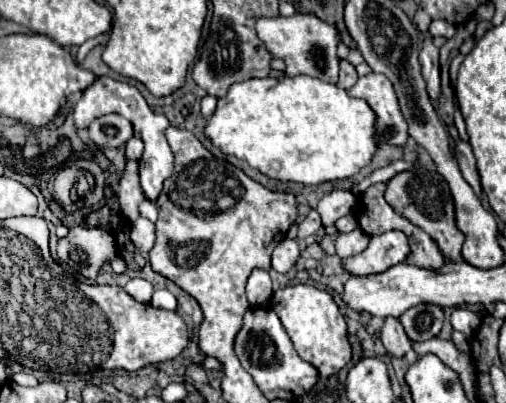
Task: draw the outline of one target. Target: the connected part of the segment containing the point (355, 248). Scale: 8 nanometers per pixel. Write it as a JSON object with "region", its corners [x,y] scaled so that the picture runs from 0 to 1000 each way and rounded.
{"region":[[[700,571],[700,576],[688,576],[688,581],[668,581],[664,630],[672,640],[704,635],[704,630],[711,630],[727,615],[727,600],[731,600],[731,591],[715,571]]]}

